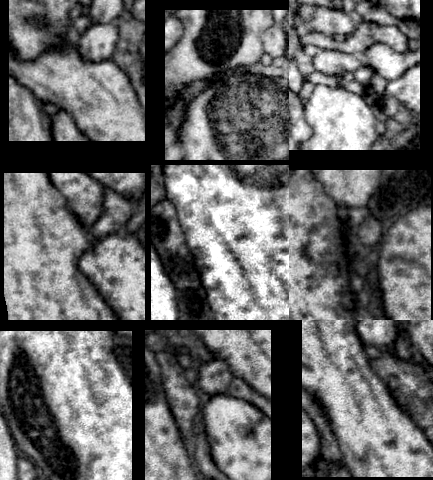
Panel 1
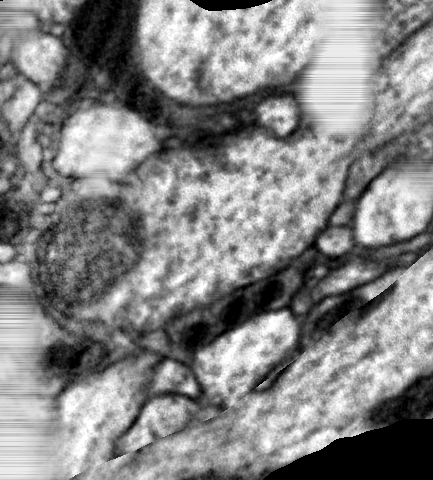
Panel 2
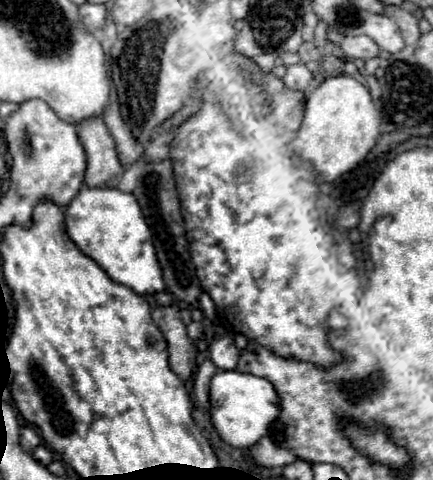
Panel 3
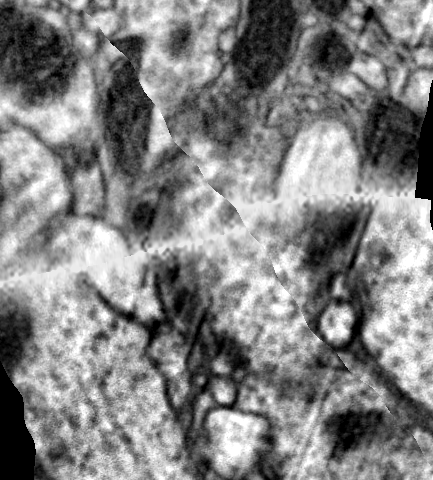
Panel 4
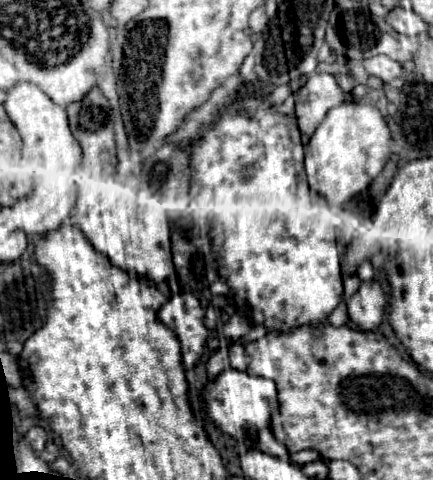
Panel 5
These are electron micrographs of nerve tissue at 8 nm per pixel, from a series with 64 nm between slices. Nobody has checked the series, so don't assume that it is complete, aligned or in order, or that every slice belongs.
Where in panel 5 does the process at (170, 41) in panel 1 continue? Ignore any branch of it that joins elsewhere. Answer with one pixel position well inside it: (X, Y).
(132, 2)

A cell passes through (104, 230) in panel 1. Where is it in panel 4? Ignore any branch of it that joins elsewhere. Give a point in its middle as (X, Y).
(82, 165)

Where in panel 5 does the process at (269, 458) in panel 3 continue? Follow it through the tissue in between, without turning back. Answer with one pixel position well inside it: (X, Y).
(303, 458)

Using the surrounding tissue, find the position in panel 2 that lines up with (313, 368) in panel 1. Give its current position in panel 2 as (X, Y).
(329, 172)

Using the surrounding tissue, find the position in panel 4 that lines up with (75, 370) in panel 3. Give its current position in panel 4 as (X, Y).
(73, 399)

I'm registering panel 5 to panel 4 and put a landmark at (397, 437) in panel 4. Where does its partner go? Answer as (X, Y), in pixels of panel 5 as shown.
(411, 399)

